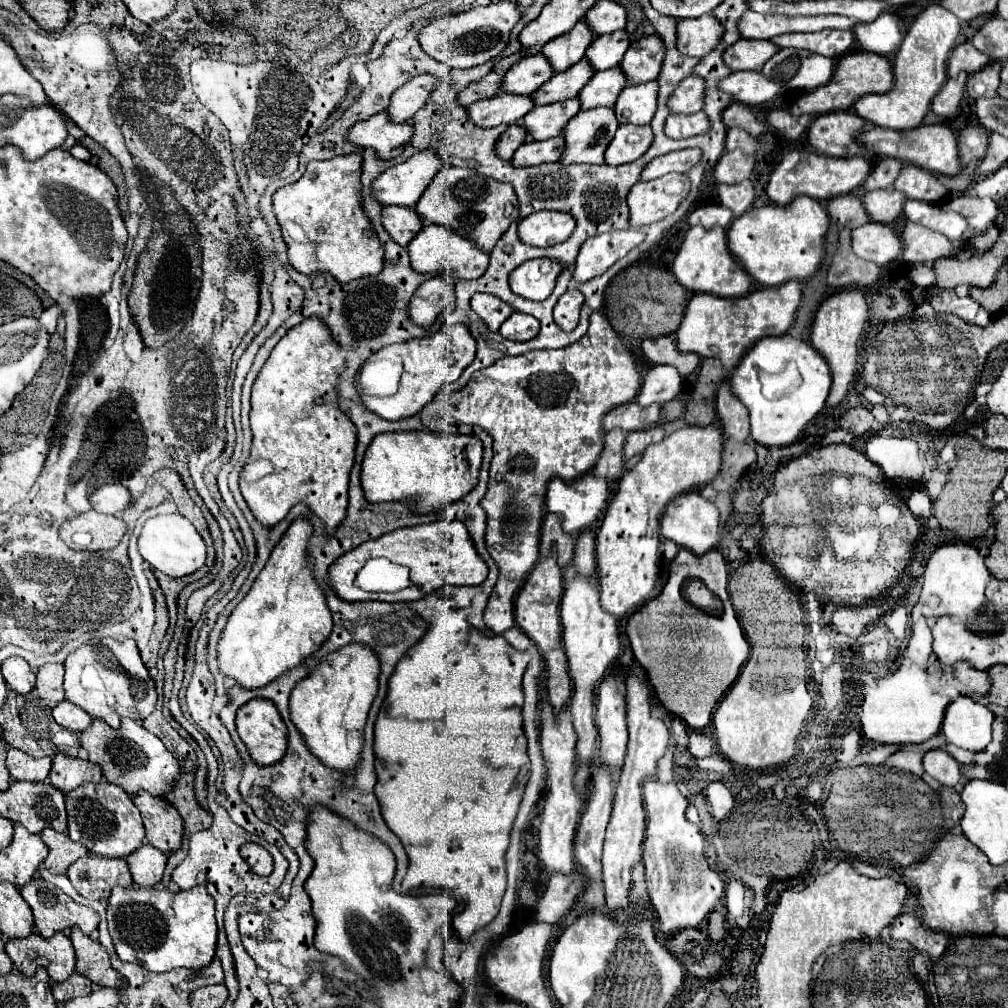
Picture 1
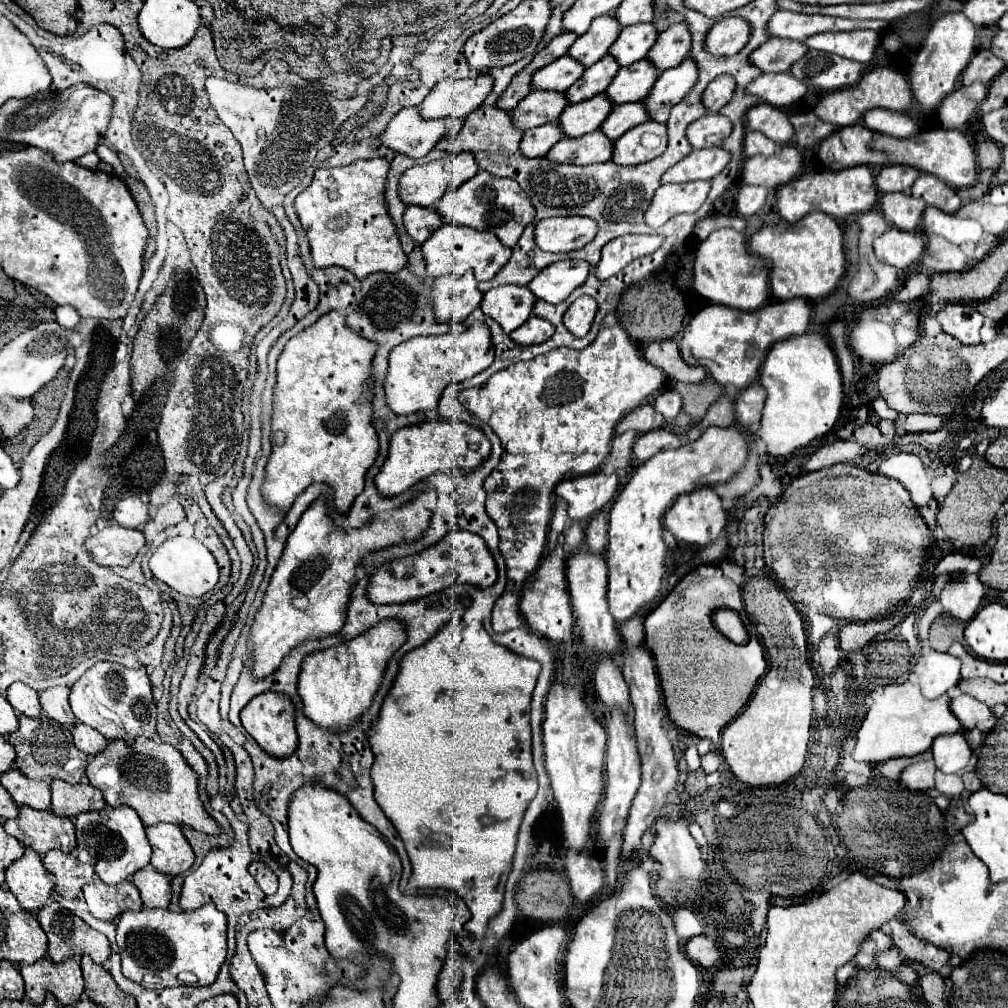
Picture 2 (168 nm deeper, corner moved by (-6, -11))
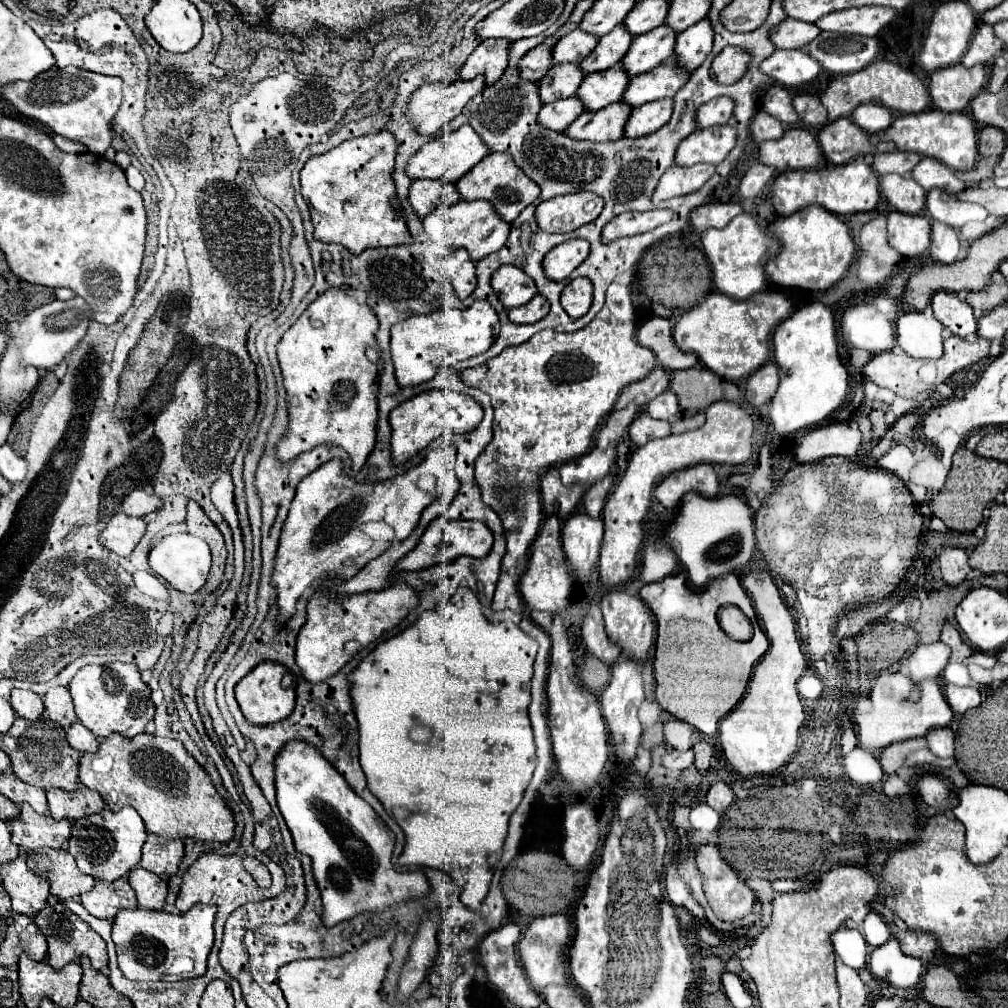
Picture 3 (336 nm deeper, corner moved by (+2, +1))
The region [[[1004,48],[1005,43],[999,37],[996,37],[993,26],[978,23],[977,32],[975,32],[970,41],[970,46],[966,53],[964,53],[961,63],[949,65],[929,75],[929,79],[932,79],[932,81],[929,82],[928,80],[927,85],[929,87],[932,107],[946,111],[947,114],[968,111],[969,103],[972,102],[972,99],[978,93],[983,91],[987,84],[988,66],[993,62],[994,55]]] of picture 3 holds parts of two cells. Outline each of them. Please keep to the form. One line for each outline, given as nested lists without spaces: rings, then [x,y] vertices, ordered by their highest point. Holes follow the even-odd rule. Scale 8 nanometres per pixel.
[[[978,23],[977,32],[970,41],[961,63],[966,68],[972,68],[977,64],[990,66],[994,55],[1004,48],[1005,43],[996,37],[993,26]]]
[[[962,63],[944,67],[929,75],[927,81],[932,107],[947,114],[968,111],[972,99],[983,91],[988,80],[989,67],[977,64],[966,68]]]

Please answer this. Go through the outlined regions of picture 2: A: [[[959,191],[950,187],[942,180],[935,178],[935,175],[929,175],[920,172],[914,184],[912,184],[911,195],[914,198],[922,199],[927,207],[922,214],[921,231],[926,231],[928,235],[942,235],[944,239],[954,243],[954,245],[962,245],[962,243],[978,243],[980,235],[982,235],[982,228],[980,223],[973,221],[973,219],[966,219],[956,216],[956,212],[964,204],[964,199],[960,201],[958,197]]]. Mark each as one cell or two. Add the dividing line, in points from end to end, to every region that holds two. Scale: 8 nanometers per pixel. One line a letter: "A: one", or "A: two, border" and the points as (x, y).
A: two, border (927, 206), (935, 206), (954, 214)

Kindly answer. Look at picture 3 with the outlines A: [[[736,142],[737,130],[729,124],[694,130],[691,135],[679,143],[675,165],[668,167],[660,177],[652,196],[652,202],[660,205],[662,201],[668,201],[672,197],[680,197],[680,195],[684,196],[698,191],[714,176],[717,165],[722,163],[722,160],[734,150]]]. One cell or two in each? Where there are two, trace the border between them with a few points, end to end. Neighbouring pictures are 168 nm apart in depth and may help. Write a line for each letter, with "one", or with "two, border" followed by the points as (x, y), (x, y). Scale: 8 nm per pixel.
A: two, border (675, 164), (687, 166), (709, 162), (716, 166)

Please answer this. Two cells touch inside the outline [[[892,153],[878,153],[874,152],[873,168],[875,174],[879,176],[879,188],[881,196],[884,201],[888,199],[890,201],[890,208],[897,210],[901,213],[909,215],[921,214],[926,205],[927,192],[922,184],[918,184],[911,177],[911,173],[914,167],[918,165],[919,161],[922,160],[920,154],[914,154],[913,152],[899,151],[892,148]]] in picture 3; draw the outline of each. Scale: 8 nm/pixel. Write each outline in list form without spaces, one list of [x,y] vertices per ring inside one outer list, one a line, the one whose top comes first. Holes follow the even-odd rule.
[[[892,148],[892,153],[874,152],[873,168],[877,176],[896,174],[902,176],[911,176],[914,167],[922,160],[920,154],[913,152],[899,151]]]
[[[888,174],[879,176],[879,188],[884,201],[890,201],[890,208],[909,215],[921,214],[926,205],[927,192],[922,184],[918,184],[911,176]]]

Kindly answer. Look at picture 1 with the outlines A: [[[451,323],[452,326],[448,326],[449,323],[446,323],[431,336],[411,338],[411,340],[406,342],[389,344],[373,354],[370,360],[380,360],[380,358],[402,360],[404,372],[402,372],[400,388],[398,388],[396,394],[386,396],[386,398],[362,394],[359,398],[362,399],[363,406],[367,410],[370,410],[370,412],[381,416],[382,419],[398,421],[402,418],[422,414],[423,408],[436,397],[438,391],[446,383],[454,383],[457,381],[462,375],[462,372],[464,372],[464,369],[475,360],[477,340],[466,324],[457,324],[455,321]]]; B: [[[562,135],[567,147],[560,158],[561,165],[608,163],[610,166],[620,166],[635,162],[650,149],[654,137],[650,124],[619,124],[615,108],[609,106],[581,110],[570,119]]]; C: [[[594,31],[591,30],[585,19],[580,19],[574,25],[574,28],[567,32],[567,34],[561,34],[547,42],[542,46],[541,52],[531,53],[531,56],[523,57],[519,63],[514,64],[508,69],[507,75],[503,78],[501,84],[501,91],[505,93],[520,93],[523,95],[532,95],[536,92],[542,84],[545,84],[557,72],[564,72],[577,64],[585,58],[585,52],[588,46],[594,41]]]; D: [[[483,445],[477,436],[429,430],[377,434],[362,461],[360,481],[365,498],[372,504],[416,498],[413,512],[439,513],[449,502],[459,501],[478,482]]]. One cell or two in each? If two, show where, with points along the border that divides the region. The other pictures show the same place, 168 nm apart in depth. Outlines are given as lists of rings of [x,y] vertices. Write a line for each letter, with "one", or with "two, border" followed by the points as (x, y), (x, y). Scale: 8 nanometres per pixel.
A: one
B: two, border (619, 124), (612, 138), (606, 144), (603, 155), (605, 162)
C: two, border (541, 50), (550, 62), (556, 73)
D: one

